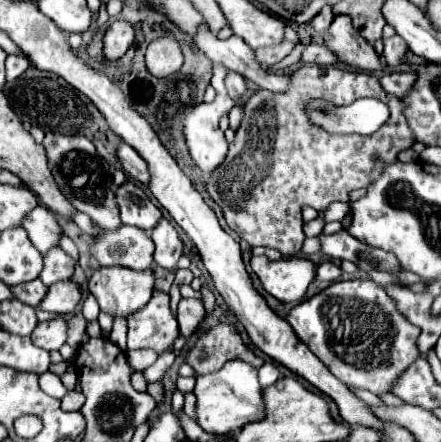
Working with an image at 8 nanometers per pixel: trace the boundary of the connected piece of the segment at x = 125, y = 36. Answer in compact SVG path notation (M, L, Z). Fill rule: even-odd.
M115 20L103 36L103 54L107 60L119 60L135 44L135 30L127 20Z

